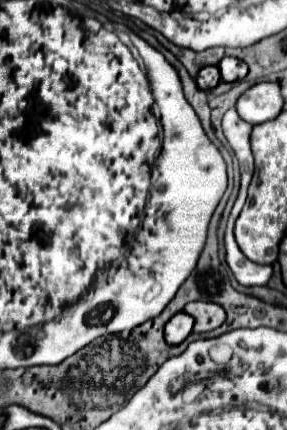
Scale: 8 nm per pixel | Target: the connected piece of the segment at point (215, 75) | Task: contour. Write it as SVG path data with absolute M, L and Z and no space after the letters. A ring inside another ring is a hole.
M205 66L205 68L201 68L197 78L195 78L195 82L197 82L197 86L201 90L215 88L219 84L219 80L221 80L221 76L219 76L219 68L217 66Z

